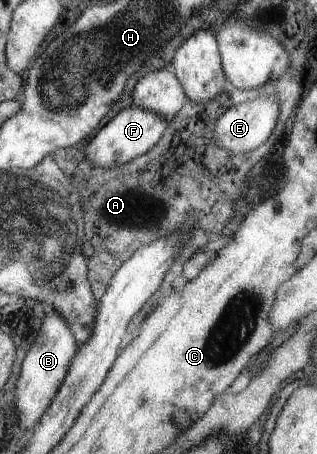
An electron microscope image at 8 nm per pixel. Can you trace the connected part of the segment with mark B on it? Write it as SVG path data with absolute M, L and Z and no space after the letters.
M48 307L40 334L24 358L22 374L16 384L16 388L18 388L16 390L16 406L18 406L18 412L22 410L22 416L20 416L22 428L30 428L32 424L35 428L39 420L47 413L47 409L59 393L59 389L79 353L79 348L80 344L76 341L71 325L65 320L65 317L54 308Z

